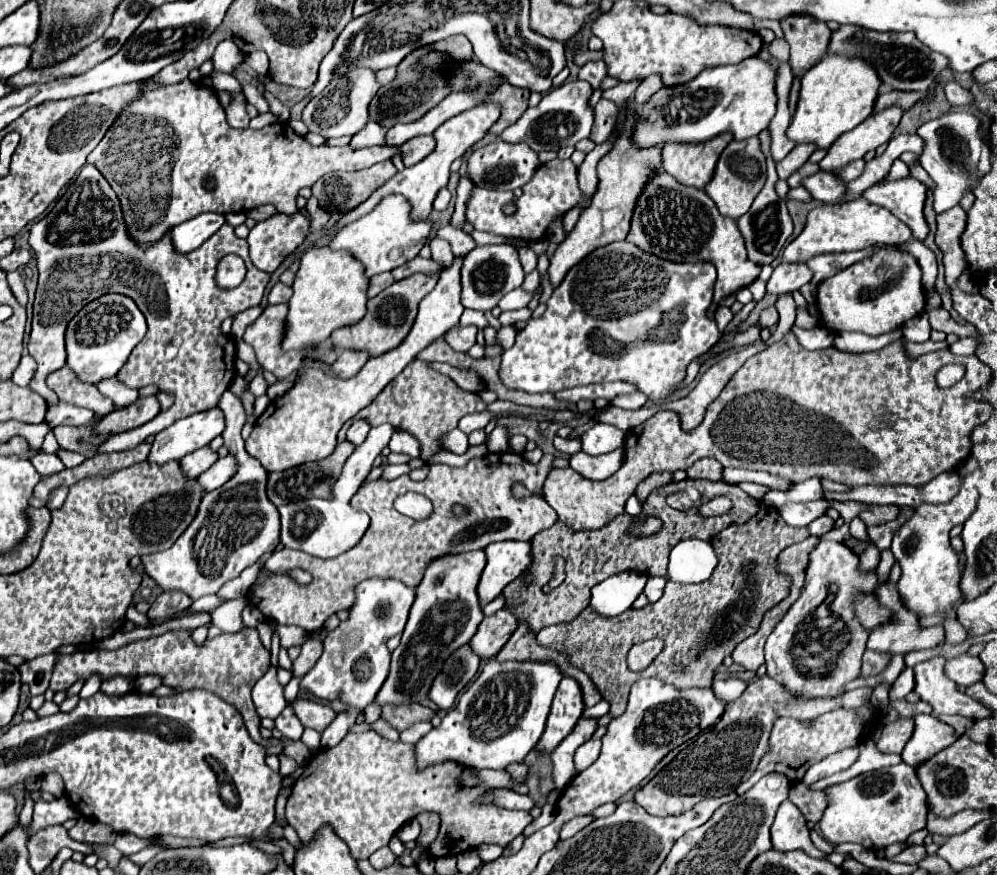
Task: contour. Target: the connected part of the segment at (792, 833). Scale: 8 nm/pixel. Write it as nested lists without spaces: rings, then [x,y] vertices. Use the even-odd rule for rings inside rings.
[[[787,799],[779,805],[777,817],[771,825],[771,839],[773,839],[773,847],[777,847],[779,851],[803,849],[807,855],[817,857],[817,859],[827,859],[829,857],[827,853],[819,851],[811,843],[807,821],[805,821],[803,813],[799,813],[795,809],[795,805]]]

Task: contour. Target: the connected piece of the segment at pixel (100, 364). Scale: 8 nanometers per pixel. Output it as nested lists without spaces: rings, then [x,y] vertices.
[[[107,293],[87,303],[67,325],[67,365],[79,381],[97,385],[99,381],[113,377],[121,369],[133,347],[143,339],[145,331],[147,323],[135,301],[121,293]]]

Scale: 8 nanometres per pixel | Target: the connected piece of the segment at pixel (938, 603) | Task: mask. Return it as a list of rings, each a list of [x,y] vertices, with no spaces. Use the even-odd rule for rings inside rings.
[[[963,483],[957,497],[943,505],[919,505],[915,515],[895,533],[891,551],[901,565],[901,577],[897,581],[897,591],[901,595],[903,605],[917,613],[919,617],[931,617],[943,613],[947,619],[953,615],[951,607],[957,599],[961,599],[959,591],[959,553],[949,545],[949,531],[955,523],[963,523],[977,505],[979,493],[973,485]]]

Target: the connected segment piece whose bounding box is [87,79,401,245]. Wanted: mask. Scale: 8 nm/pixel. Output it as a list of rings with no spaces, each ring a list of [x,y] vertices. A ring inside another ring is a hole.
[[[185,79],[177,85],[147,87],[143,91],[143,97],[127,107],[121,117],[117,117],[113,127],[107,131],[107,135],[101,139],[87,161],[101,171],[101,175],[117,193],[129,237],[137,245],[153,245],[175,225],[189,221],[205,211],[225,215],[271,203],[279,213],[293,215],[299,211],[295,205],[299,189],[311,187],[325,173],[367,169],[385,159],[393,159],[393,155],[401,155],[401,149],[389,145],[375,145],[355,151],[351,147],[313,147],[293,129],[283,129],[283,123],[269,125],[259,131],[233,129],[225,119],[225,111],[217,101],[215,91],[209,87],[199,87]],[[209,179],[215,183],[213,189],[205,185]]]

